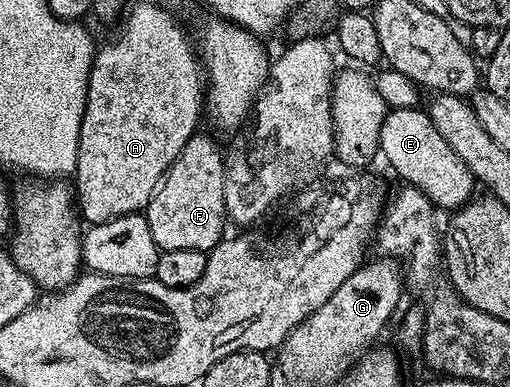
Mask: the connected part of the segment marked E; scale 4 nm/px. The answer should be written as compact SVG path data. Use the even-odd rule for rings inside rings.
M423 107L393 108L386 113L380 131L379 155L401 176L405 185L417 188L426 198L432 201L437 209L455 210L473 199L478 188L478 181L472 172L450 150L450 144L432 125L427 111Z

